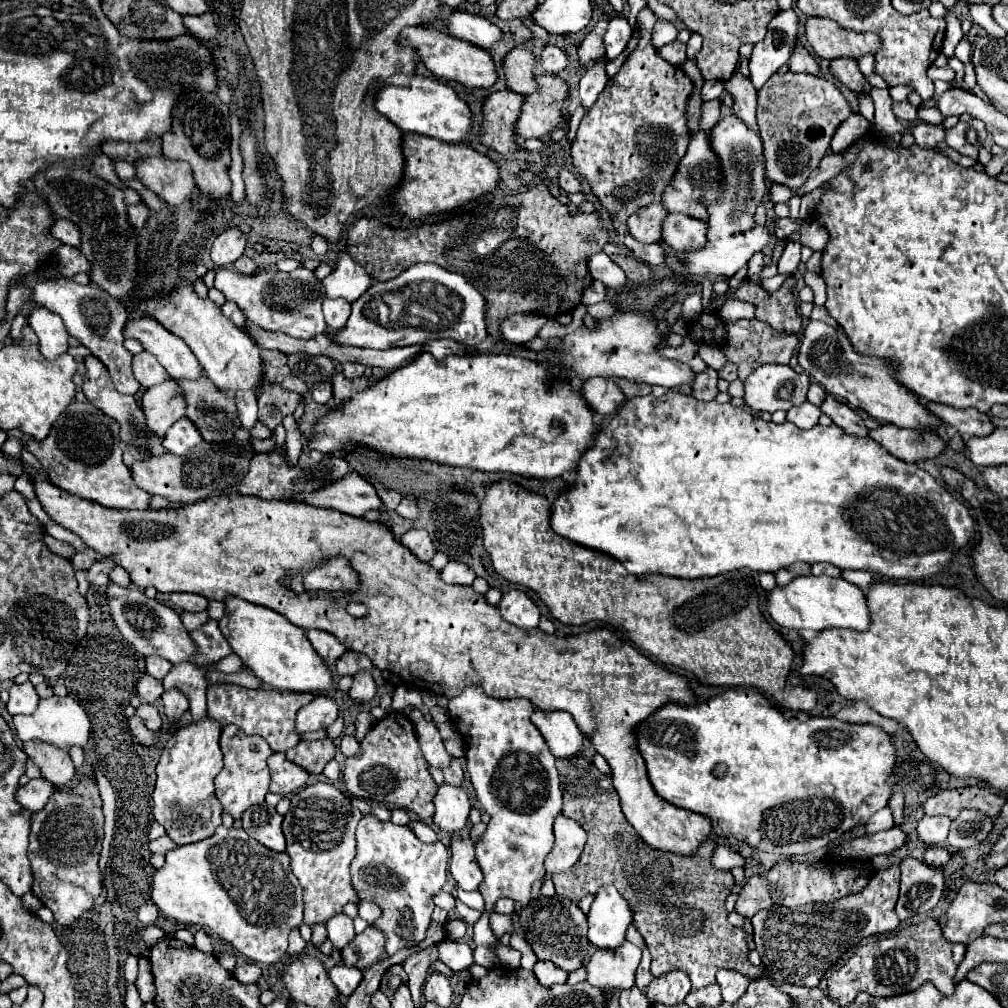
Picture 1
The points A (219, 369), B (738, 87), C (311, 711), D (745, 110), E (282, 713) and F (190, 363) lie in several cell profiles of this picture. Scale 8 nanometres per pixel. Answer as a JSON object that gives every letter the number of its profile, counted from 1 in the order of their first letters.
{"A":1,"B":2,"C":3,"D":2,"E":4,"F":5}

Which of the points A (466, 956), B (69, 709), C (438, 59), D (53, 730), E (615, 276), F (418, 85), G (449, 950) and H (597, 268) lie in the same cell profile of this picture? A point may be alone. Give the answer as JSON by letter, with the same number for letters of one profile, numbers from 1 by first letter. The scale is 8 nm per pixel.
{"A":1,"B":2,"C":3,"D":2,"E":4,"F":5,"G":1,"H":4}

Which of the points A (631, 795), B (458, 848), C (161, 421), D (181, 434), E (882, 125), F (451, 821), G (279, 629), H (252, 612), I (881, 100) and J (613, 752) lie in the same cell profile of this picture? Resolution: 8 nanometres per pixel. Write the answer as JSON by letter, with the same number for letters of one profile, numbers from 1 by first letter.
{"A":1,"B":2,"C":3,"D":4,"E":5,"F":6,"G":7,"H":7,"I":5,"J":1}

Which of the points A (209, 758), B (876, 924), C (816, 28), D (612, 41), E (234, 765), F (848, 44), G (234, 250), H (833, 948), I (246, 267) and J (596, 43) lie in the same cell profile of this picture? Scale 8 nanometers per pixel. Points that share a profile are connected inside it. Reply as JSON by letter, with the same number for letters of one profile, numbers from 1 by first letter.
{"A":1,"B":2,"C":3,"D":4,"E":5,"F":3,"G":6,"H":2,"I":7,"J":8}

